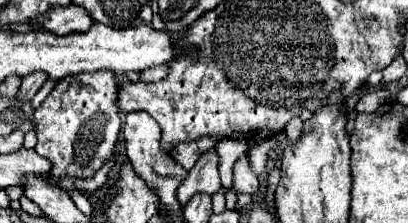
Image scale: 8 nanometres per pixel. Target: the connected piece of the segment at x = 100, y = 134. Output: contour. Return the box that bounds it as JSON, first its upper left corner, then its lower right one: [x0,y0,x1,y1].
[34,69,120,177]

